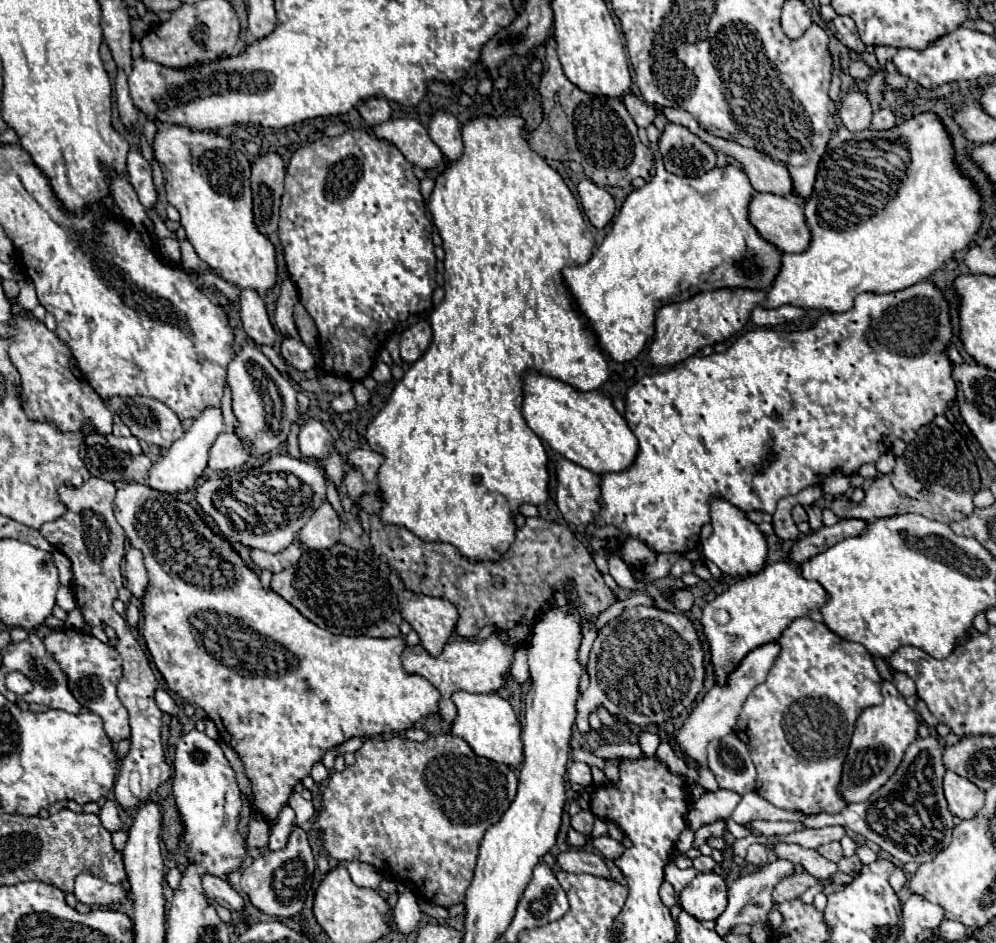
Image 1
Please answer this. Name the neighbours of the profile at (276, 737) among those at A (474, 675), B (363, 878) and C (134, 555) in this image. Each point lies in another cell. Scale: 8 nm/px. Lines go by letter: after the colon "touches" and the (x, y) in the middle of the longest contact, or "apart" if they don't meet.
A: touches (420, 676)
B: apart
C: touches (145, 567)

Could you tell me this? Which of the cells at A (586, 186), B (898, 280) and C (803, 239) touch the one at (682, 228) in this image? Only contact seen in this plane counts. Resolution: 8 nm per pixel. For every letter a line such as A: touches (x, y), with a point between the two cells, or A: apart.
A: touches (613, 217)
B: touches (776, 274)
C: touches (757, 230)

